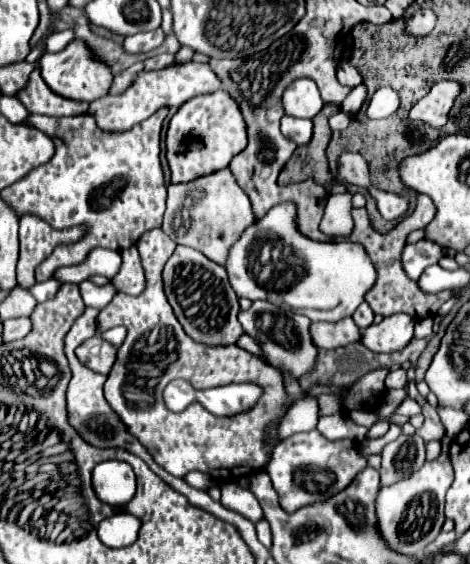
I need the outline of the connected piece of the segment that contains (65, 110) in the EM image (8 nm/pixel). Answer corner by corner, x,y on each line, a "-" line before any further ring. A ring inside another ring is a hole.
37,70
29,78
27,88
21,90
17,94
17,98
33,114
45,114
45,116
79,116
79,114
87,114
87,104
65,100
65,98
53,94
47,88
47,84
41,80

